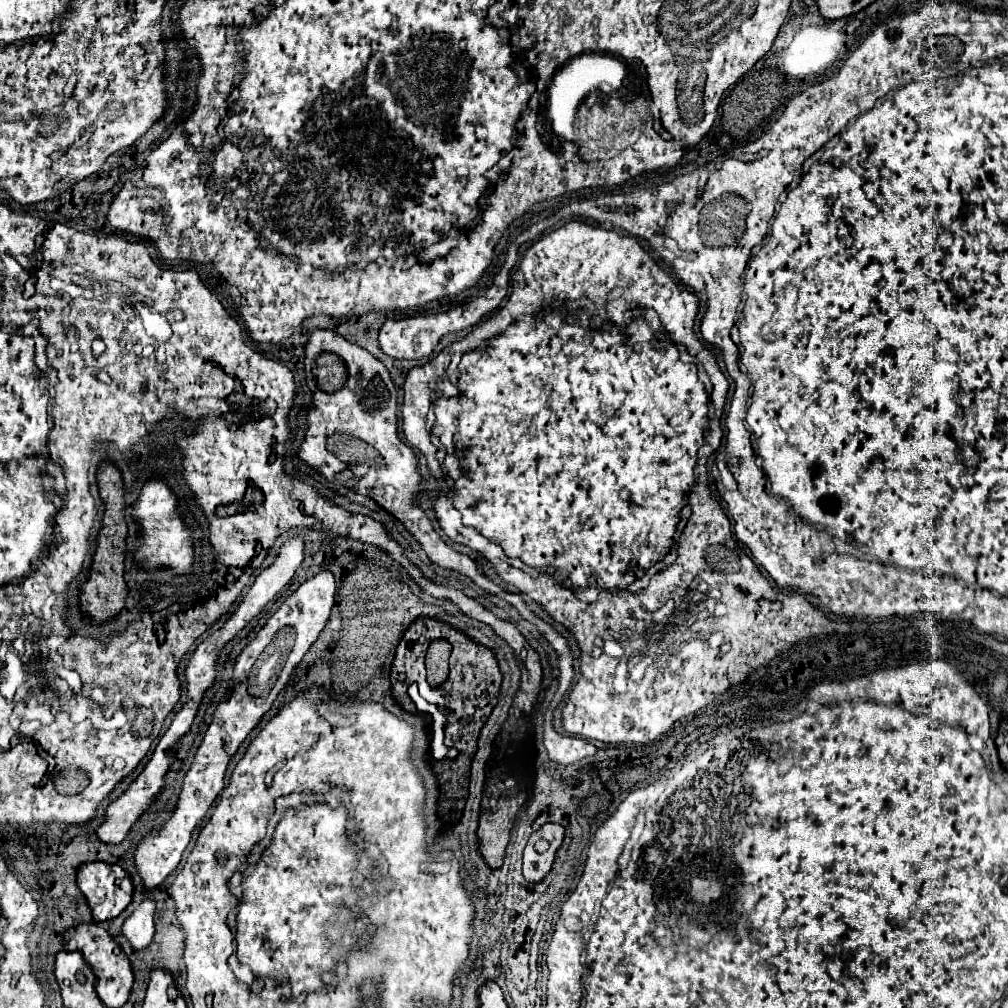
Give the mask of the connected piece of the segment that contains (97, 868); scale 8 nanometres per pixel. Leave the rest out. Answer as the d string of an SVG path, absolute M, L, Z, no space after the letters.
M104 861L84 863L76 871L76 885L84 893L94 921L120 915L132 897L132 881L120 865Z

